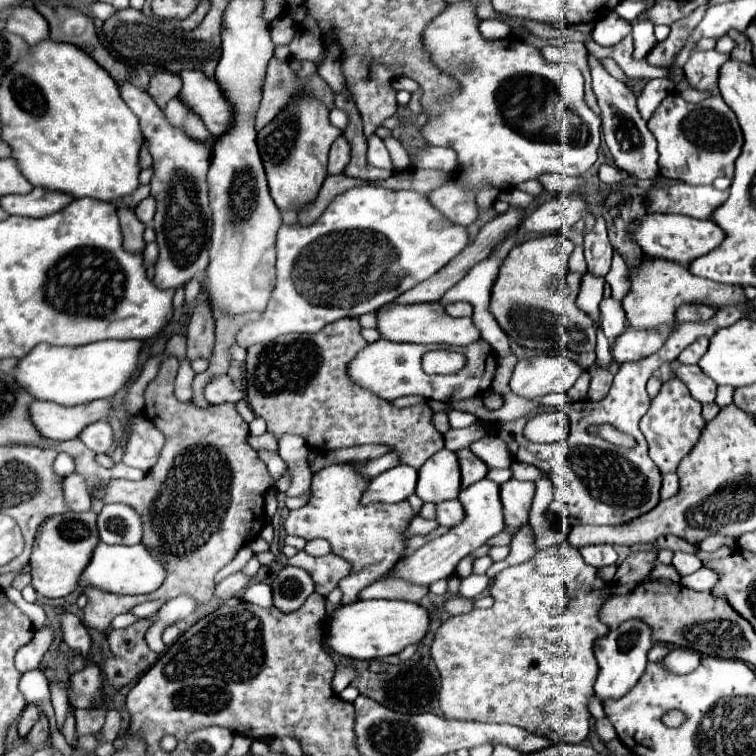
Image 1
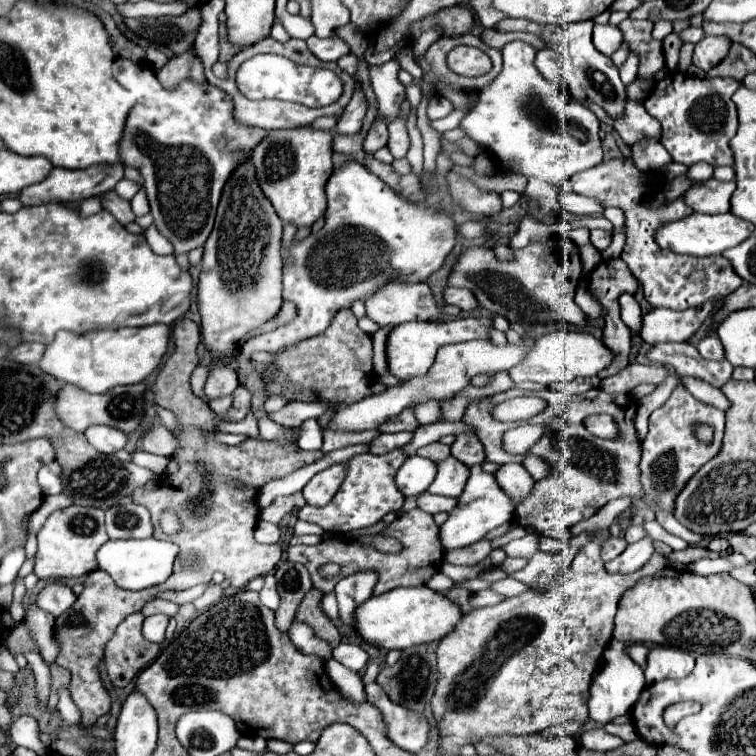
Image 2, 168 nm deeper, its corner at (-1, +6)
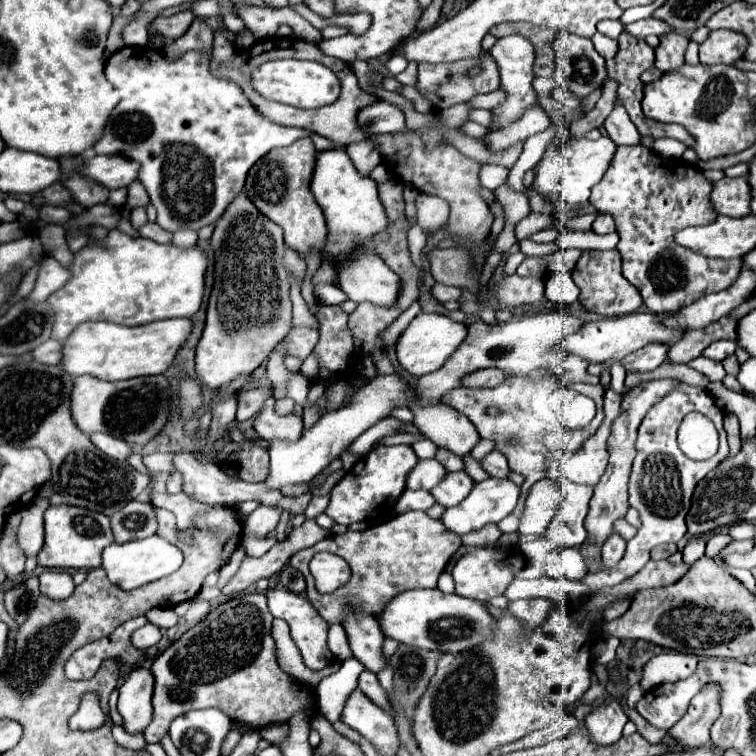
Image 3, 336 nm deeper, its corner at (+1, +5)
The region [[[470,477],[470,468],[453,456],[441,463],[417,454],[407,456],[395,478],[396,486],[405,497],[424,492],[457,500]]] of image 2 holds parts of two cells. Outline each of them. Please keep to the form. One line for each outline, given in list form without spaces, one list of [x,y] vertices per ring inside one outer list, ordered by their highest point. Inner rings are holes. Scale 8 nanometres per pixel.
[[[417,454],[407,456],[395,478],[396,486],[405,497],[427,492],[438,472],[437,463]]]
[[[453,456],[437,463],[437,475],[427,492],[457,500],[470,477],[470,468]]]

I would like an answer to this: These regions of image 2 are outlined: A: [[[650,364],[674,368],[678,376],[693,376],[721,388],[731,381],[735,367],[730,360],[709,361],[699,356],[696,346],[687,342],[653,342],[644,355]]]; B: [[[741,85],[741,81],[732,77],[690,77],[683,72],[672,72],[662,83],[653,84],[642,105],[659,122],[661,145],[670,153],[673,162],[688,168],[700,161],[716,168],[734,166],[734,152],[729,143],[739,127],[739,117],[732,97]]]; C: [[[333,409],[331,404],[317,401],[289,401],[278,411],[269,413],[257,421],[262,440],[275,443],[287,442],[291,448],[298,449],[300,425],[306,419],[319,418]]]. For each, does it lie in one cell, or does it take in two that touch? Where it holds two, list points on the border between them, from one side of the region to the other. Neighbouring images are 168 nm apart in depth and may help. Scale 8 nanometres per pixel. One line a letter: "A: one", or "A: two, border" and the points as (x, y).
A: one
B: one
C: two, border (266, 416), (276, 423), (288, 427), (297, 426), (299, 428)

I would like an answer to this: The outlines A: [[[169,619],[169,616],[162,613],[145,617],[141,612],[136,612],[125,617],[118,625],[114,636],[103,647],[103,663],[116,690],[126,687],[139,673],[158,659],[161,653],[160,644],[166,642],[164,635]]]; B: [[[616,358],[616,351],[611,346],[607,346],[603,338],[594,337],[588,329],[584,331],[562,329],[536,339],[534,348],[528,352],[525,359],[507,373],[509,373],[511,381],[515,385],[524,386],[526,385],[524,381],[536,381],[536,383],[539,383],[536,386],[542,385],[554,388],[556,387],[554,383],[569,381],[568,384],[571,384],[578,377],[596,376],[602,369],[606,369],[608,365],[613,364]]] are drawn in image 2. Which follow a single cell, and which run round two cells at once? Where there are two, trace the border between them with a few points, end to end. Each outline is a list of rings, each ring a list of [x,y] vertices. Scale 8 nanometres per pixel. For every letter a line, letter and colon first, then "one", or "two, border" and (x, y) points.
A: two, border (145, 617), (141, 627), (141, 634), (148, 640), (159, 644)
B: one

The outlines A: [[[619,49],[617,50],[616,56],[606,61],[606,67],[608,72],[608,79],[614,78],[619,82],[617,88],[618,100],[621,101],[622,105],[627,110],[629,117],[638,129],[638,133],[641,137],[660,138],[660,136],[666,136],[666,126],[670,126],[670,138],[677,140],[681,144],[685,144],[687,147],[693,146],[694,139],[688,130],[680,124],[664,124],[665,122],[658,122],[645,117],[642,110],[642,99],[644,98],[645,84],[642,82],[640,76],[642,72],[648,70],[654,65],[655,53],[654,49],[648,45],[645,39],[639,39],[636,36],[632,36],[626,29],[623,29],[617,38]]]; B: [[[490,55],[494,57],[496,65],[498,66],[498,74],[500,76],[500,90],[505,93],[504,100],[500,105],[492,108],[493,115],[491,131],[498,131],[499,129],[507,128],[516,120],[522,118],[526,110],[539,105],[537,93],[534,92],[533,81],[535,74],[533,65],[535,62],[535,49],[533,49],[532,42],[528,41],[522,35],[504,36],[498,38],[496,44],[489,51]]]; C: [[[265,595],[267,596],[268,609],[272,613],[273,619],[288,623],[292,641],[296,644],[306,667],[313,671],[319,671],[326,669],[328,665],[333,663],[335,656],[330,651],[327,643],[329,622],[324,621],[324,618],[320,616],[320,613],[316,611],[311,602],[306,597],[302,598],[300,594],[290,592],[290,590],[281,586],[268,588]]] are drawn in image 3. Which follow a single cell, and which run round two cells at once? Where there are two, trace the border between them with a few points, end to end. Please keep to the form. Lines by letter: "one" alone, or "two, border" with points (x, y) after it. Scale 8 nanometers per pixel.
A: one
B: one
C: one

